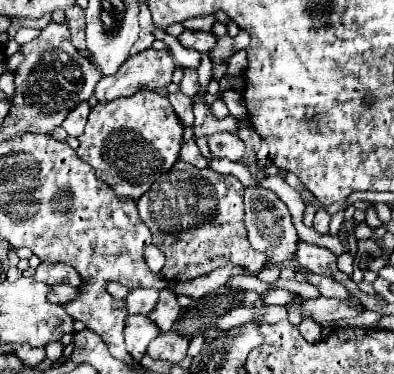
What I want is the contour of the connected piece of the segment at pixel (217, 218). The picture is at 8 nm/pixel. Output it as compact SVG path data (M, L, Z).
M178 159L176 165L168 171L168 177L166 179L160 177L160 181L156 181L152 189L148 189L148 193L144 193L136 201L140 219L152 231L152 243L166 255L166 265L160 271L166 279L188 281L224 265L242 265L248 275L256 275L262 269L262 265L266 263L266 257L262 253L256 253L250 247L248 231L244 229L242 193L244 193L244 187L234 175L222 175L212 169L198 169Z

